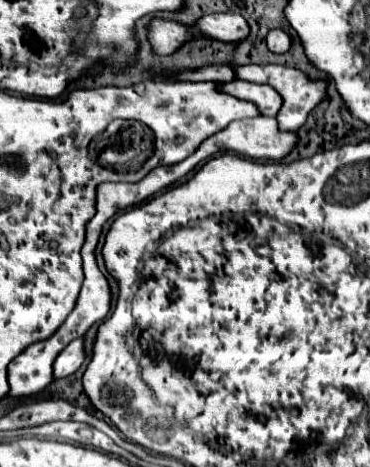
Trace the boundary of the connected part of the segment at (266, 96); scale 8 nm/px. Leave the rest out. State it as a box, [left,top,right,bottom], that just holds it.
[221,80,281,116]

